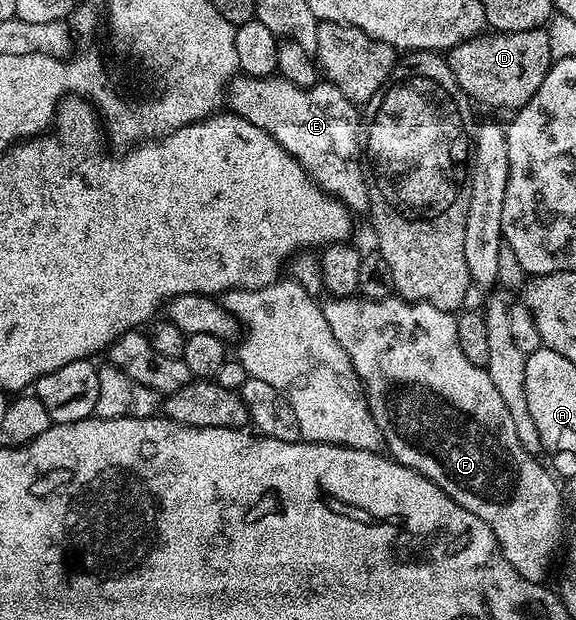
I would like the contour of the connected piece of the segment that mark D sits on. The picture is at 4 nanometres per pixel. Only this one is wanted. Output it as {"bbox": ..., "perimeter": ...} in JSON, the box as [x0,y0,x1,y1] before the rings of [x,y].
{"bbox":[446,28,554,112],"perimeter":[[[541,28],[513,34],[481,32],[447,51],[446,61],[462,92],[473,103],[481,102],[496,110],[515,112],[528,103],[538,88],[542,88],[542,80],[546,80],[546,72],[550,72],[554,59],[548,31]]]}

